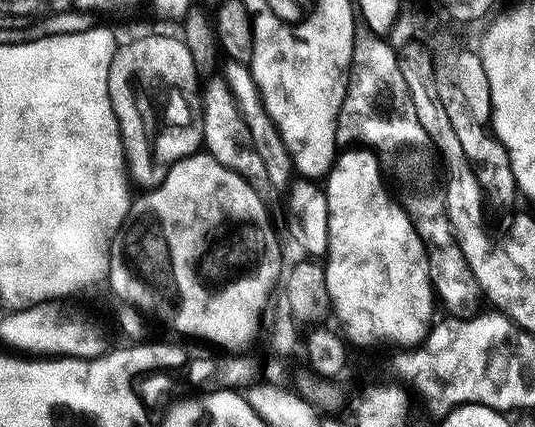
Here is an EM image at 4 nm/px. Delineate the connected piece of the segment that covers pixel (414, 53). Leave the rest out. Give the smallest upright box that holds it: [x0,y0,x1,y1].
[397,39,493,287]

